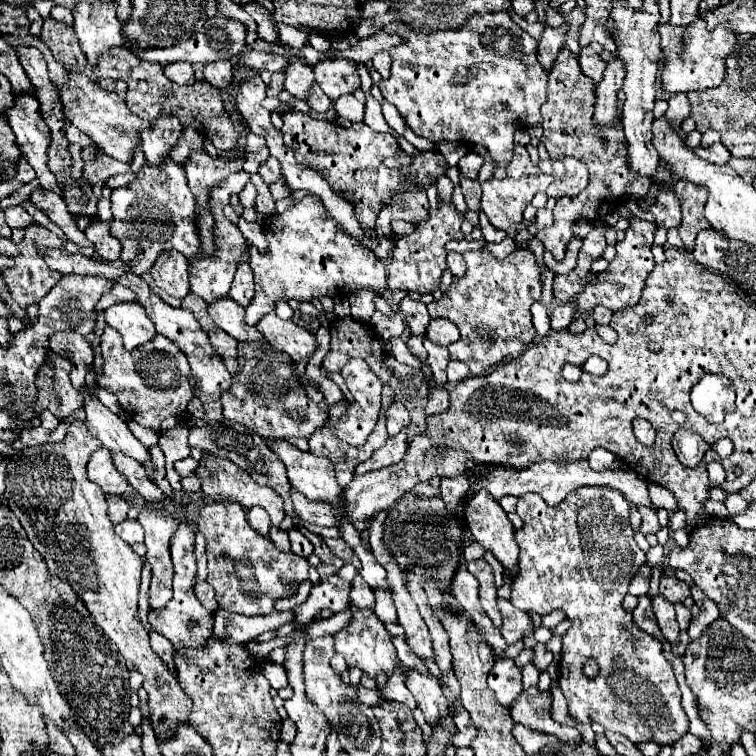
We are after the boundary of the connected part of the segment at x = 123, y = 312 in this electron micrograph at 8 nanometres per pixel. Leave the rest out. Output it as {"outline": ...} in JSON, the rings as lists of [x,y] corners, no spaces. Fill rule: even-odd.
{"outline":[[[122,302],[107,308],[105,320],[123,336],[127,350],[149,342],[157,334],[145,308],[136,302]]]}

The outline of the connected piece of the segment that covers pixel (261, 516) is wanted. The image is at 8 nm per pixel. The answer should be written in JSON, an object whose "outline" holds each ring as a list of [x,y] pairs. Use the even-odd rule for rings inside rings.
{"outline":[[[257,506],[249,508],[249,510],[247,510],[247,520],[249,520],[249,524],[251,524],[259,534],[263,534],[263,536],[269,534],[269,514],[267,514],[263,508],[257,508]]]}

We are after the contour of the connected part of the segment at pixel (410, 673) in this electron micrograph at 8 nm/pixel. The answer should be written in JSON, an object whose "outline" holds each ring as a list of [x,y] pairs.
{"outline":[[[407,670],[405,684],[415,696],[417,706],[423,710],[423,716],[429,722],[429,726],[435,728],[437,722],[449,714],[449,702],[441,686],[435,680],[419,674],[417,670]]]}

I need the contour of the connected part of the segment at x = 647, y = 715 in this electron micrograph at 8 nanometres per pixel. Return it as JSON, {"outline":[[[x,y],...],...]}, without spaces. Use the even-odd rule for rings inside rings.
{"outline":[[[585,486],[585,488],[577,488],[573,490],[571,494],[567,494],[567,498],[559,504],[559,506],[549,506],[539,494],[535,492],[529,492],[525,496],[519,498],[517,502],[517,514],[519,518],[523,520],[523,528],[515,532],[515,540],[519,544],[519,572],[511,578],[511,604],[529,612],[529,610],[535,610],[539,616],[543,614],[549,614],[551,610],[555,608],[563,608],[567,618],[573,622],[573,626],[563,634],[563,658],[559,662],[559,686],[567,698],[567,706],[569,706],[569,718],[575,720],[575,722],[581,722],[581,724],[601,724],[605,726],[605,730],[611,730],[611,732],[619,732],[623,734],[625,738],[629,738],[631,742],[635,744],[641,744],[641,742],[657,742],[661,746],[665,744],[673,744],[677,742],[685,732],[687,732],[687,716],[681,708],[681,692],[679,692],[679,686],[677,686],[677,680],[675,680],[675,674],[673,674],[673,668],[669,664],[669,660],[663,656],[663,646],[659,640],[655,640],[653,636],[649,636],[647,632],[643,632],[635,622],[633,622],[633,616],[627,614],[622,608],[622,601],[628,592],[628,586],[631,578],[637,574],[639,568],[647,562],[645,552],[637,546],[635,538],[633,538],[633,528],[629,526],[629,510],[631,510],[631,504],[623,498],[623,494],[619,494],[617,490],[613,488],[605,488],[605,486]],[[587,660],[597,660],[599,664],[599,674],[589,678],[585,676],[583,672],[583,664]]]}

